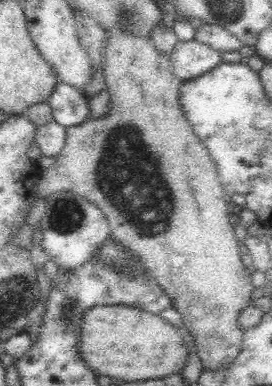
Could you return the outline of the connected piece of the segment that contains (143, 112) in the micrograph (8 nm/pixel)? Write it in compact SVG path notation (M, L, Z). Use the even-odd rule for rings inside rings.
M119 26L113 27L113 29L106 31L106 33L107 39L105 39L103 49L101 49L101 54L103 54L102 75L110 97L110 111L105 117L102 117L103 121L105 121L105 129L89 129L89 125L83 125L83 122L65 127L66 145L60 152L60 155L54 158L54 164L46 169L45 172L42 172L42 176L39 178L39 185L37 186L38 195L41 198L45 198L46 196L53 195L53 193L71 192L99 207L107 220L110 237L116 239L123 247L130 249L136 255L135 258L142 263L146 273L165 290L165 293L171 297L171 301L177 305L179 313L183 315L183 323L187 327L185 331L191 332L195 338L197 354L201 358L202 367L205 370L229 369L242 349L241 343L243 343L244 331L237 323L237 317L239 317L239 313L243 311L243 308L253 303L249 301L249 295L253 293L253 286L251 286L250 275L241 262L241 255L239 255L241 246L235 238L233 220L227 214L227 195L223 191L223 186L218 178L217 166L213 164L207 148L196 136L191 124L189 124L187 118L183 115L179 99L179 86L183 80L179 79L172 72L170 56L161 53L153 45L149 35L143 35L135 31L123 31Z

